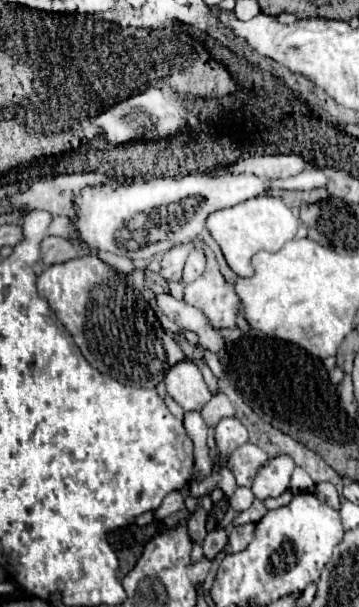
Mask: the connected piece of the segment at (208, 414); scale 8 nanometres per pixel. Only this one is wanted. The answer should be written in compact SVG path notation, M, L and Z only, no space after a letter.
M218 392L202 410L200 410L204 422L214 428L224 416L234 416L234 406L230 404L230 400L226 398L226 394Z

